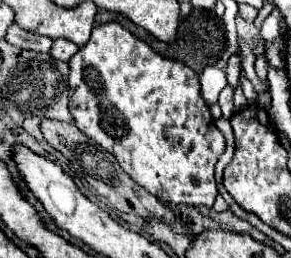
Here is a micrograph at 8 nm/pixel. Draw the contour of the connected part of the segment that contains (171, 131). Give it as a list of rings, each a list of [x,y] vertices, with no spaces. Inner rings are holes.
[[[117,22],[95,26],[89,42],[69,60],[69,112],[87,138],[111,152],[121,168],[159,200],[213,206],[217,198],[215,164],[225,150],[225,138],[201,98],[197,74],[183,62],[163,58]]]

